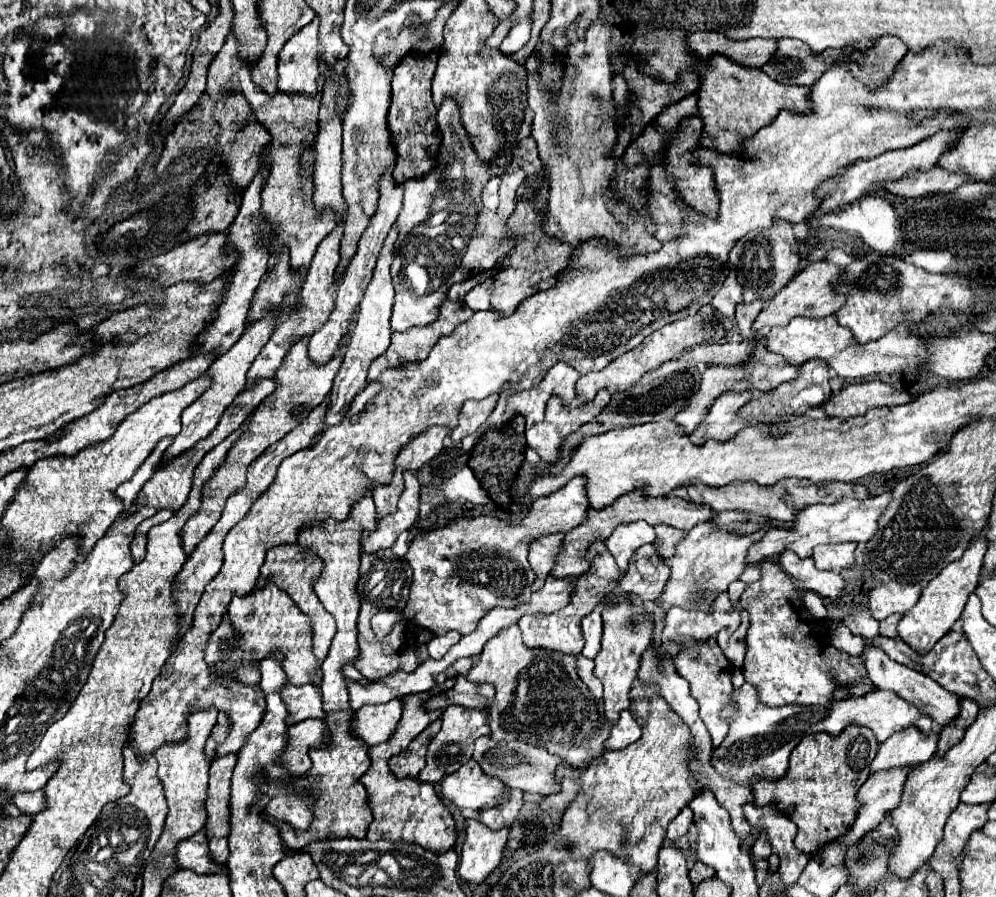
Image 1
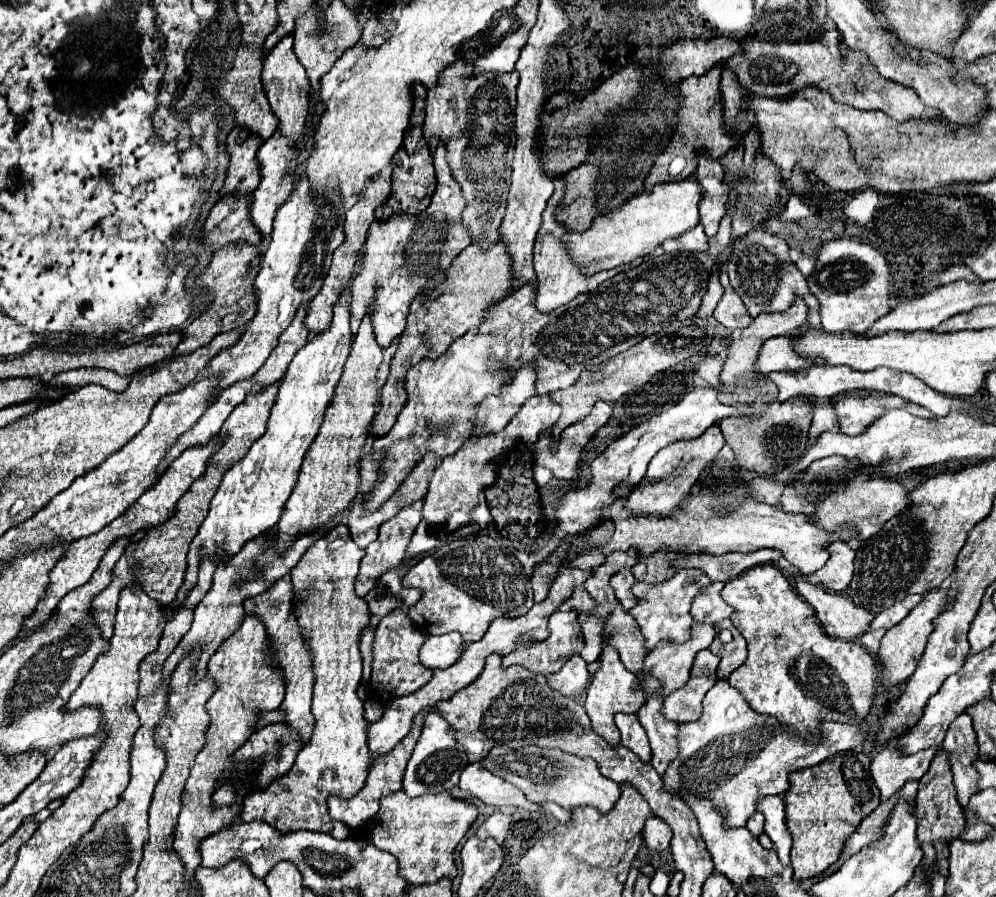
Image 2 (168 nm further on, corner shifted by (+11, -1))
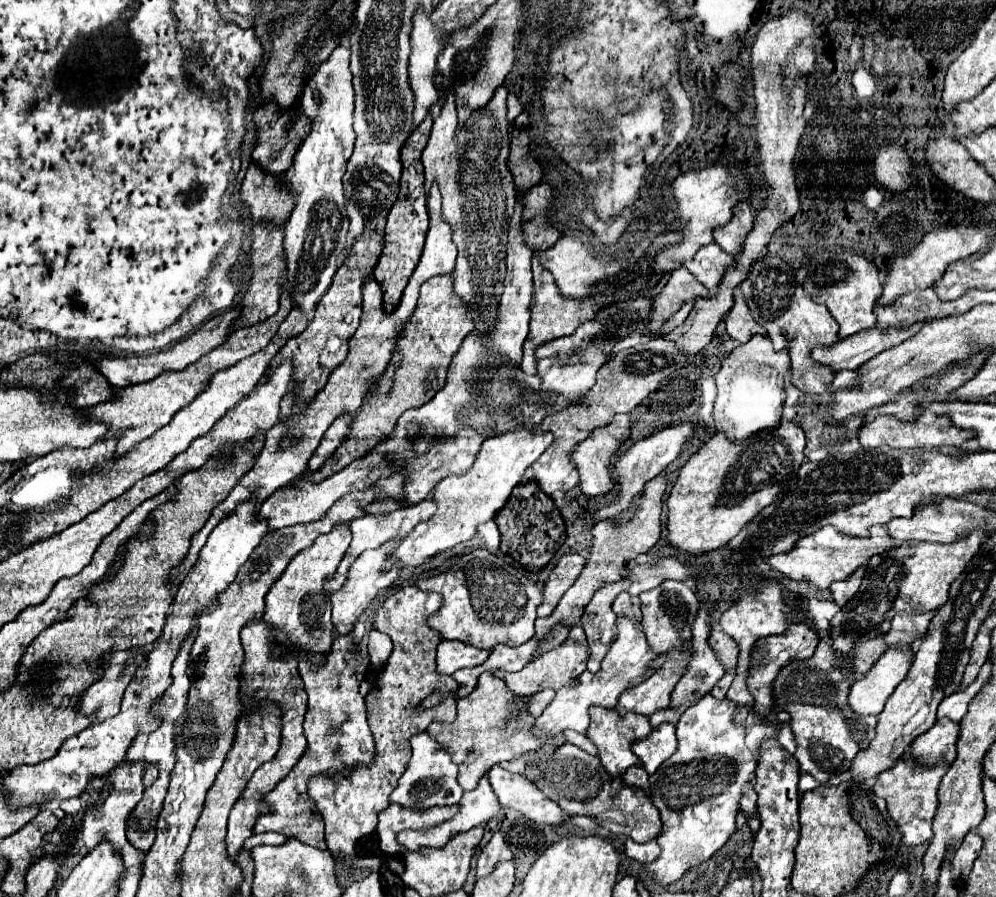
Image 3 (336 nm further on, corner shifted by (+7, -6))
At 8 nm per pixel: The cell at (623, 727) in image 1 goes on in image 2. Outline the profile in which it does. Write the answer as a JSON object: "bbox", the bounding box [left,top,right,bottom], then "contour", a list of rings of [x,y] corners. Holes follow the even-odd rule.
{"bbox":[616,714,650,762],"contour":[[[616,714],[616,726],[620,730],[620,742],[628,750],[632,750],[642,762],[650,760],[650,742],[640,726],[636,714]]]}

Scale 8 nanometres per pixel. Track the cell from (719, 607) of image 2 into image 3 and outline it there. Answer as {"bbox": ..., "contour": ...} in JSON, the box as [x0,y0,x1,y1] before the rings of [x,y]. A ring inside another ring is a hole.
{"bbox":[650,601,724,729],"contour":[[[704,601],[700,605],[700,611],[696,615],[696,621],[694,621],[694,627],[692,627],[692,635],[694,635],[694,643],[696,643],[696,651],[692,651],[692,659],[688,661],[688,671],[684,671],[684,679],[680,679],[680,683],[676,683],[674,691],[672,691],[672,703],[668,709],[664,711],[658,711],[650,717],[650,723],[652,723],[652,729],[656,729],[660,723],[668,721],[668,723],[678,723],[680,715],[692,705],[696,703],[700,697],[708,695],[712,691],[712,687],[720,681],[720,677],[724,675],[724,667],[720,665],[720,661],[716,659],[714,651],[710,649],[708,645],[708,635],[712,631],[710,627],[710,621],[712,621],[712,615],[710,615],[710,607],[712,607],[712,601]]]}

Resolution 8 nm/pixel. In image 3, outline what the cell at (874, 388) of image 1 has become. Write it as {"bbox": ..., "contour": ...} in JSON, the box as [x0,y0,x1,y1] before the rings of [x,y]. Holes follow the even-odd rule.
{"bbox":[858,411,972,449],"contour":[[[922,411],[922,415],[912,421],[898,421],[894,417],[876,417],[874,421],[870,421],[868,425],[864,425],[860,429],[858,435],[862,447],[866,449],[876,449],[880,445],[888,445],[892,449],[910,449],[910,447],[942,447],[942,445],[952,445],[952,447],[960,447],[964,441],[972,439],[972,431],[962,431],[958,427],[952,425],[952,421],[948,419],[948,415],[936,415],[932,411]]]}

